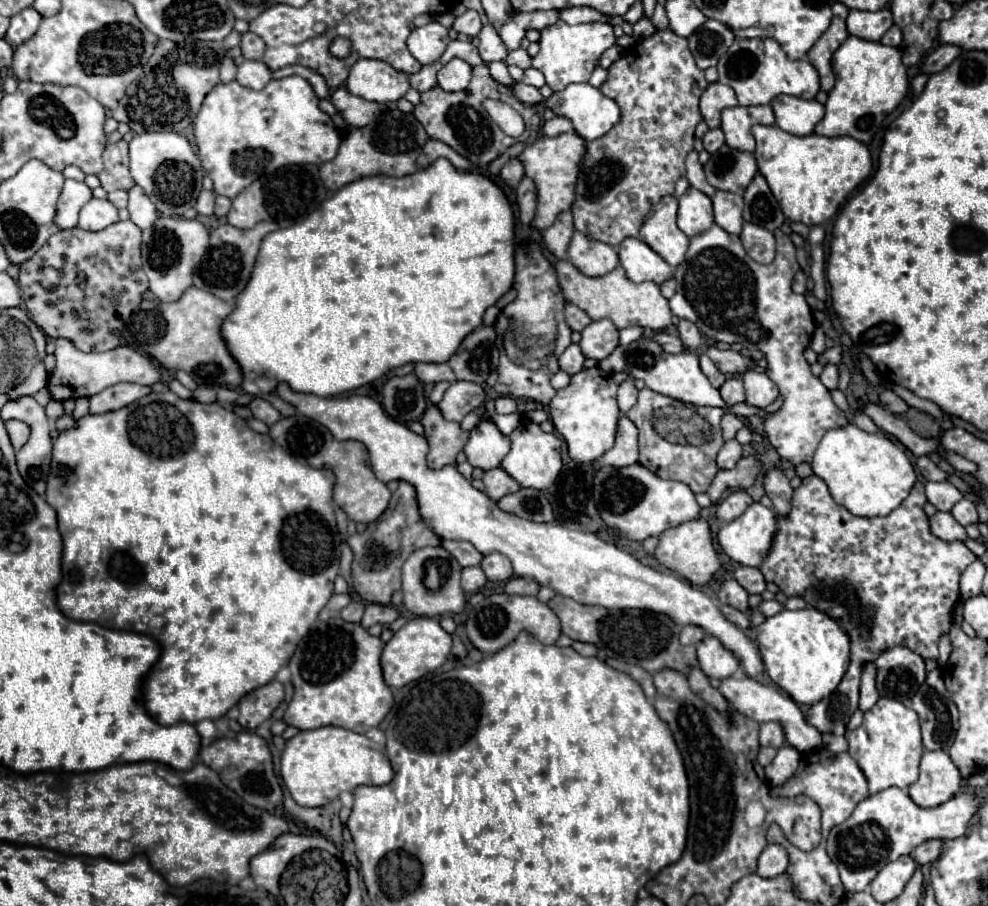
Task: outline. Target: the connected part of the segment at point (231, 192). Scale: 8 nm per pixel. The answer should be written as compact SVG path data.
M288 76L282 80L270 80L264 90L250 90L236 80L230 84L218 84L204 100L196 120L194 136L198 142L198 156L214 182L214 192L234 198L242 188L250 186L260 174L270 174L288 164L322 164L336 156L342 142L340 132L334 128L328 114L318 108L318 98L306 80L300 76Z

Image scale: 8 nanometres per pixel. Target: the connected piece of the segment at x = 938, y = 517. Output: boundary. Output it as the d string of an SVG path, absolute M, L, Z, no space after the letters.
M936 512L934 516L930 516L930 532L946 542L966 540L964 526L960 526L950 512Z

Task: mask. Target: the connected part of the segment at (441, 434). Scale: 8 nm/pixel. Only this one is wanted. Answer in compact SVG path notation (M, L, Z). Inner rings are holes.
M428 406L420 422L424 426L424 436L430 444L428 466L440 470L446 464L456 464L456 456L468 442L470 432L464 430L460 422L444 420L438 406Z

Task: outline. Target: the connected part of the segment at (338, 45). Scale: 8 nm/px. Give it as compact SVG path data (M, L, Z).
M338 38L338 40L332 40L332 46L330 46L330 54L334 58L346 58L350 54L350 40L346 38Z

